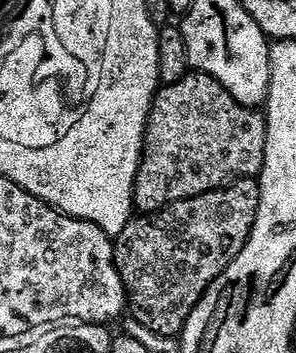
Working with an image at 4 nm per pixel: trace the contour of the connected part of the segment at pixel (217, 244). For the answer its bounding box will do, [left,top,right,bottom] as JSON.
[113,179,260,337]

